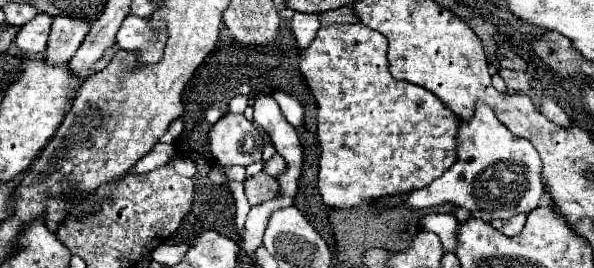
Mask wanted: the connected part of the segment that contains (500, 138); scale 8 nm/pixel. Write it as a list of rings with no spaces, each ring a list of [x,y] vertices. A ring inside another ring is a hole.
[[[482,100],[476,102],[474,108],[474,116],[470,120],[460,120],[460,128],[456,134],[456,162],[448,168],[448,172],[444,172],[440,178],[436,178],[432,184],[414,190],[406,204],[414,210],[418,208],[430,208],[436,204],[456,204],[460,208],[466,208],[474,218],[480,218],[484,222],[490,220],[508,220],[520,212],[532,212],[534,208],[538,208],[542,204],[542,194],[544,194],[544,184],[540,180],[540,156],[536,152],[536,148],[530,144],[530,140],[520,138],[516,134],[512,134],[494,114],[492,108],[488,108],[488,104],[484,104]]]

